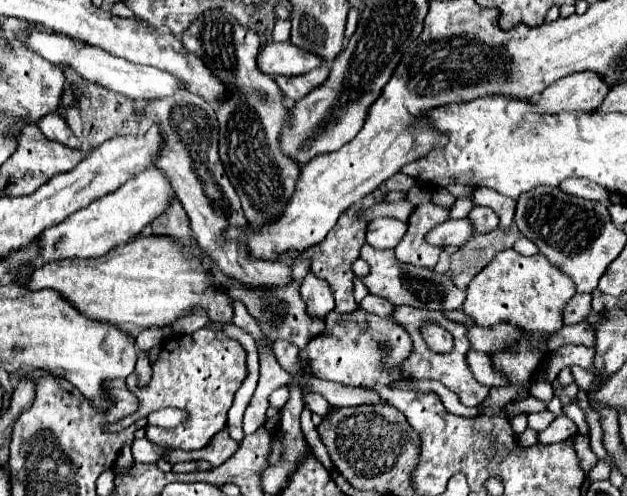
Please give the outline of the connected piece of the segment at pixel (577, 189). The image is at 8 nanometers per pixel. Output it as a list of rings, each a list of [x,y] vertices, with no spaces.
[[[565,179],[559,185],[565,193],[575,195],[575,197],[583,197],[583,199],[591,199],[591,201],[607,201],[607,191],[587,179]]]

